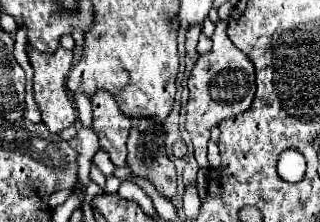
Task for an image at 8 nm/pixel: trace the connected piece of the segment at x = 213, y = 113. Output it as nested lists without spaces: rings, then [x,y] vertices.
[[[226,21],[216,23],[216,31],[212,35],[212,49],[196,59],[194,69],[188,79],[190,99],[188,99],[188,113],[186,113],[186,131],[192,137],[194,155],[198,161],[198,169],[208,169],[206,159],[206,143],[210,127],[218,125],[226,117],[234,117],[244,113],[254,99],[256,81],[254,81],[254,63],[250,57],[234,47],[234,43],[226,35]]]

